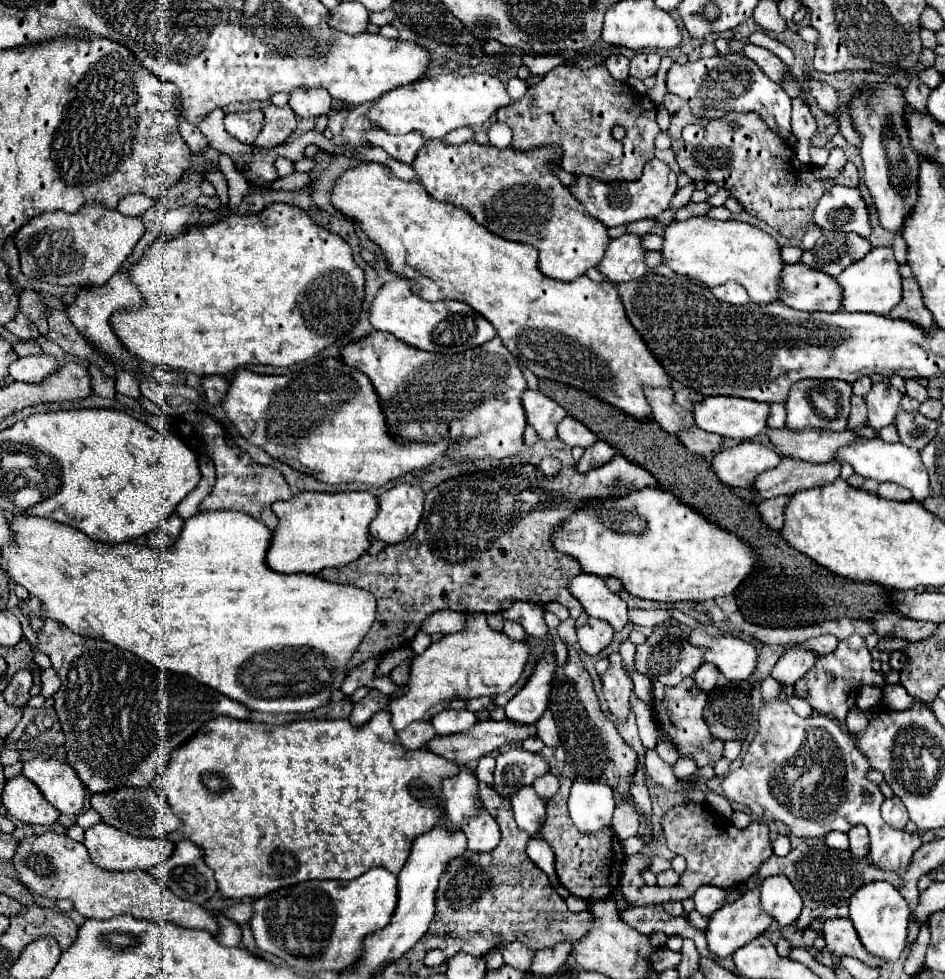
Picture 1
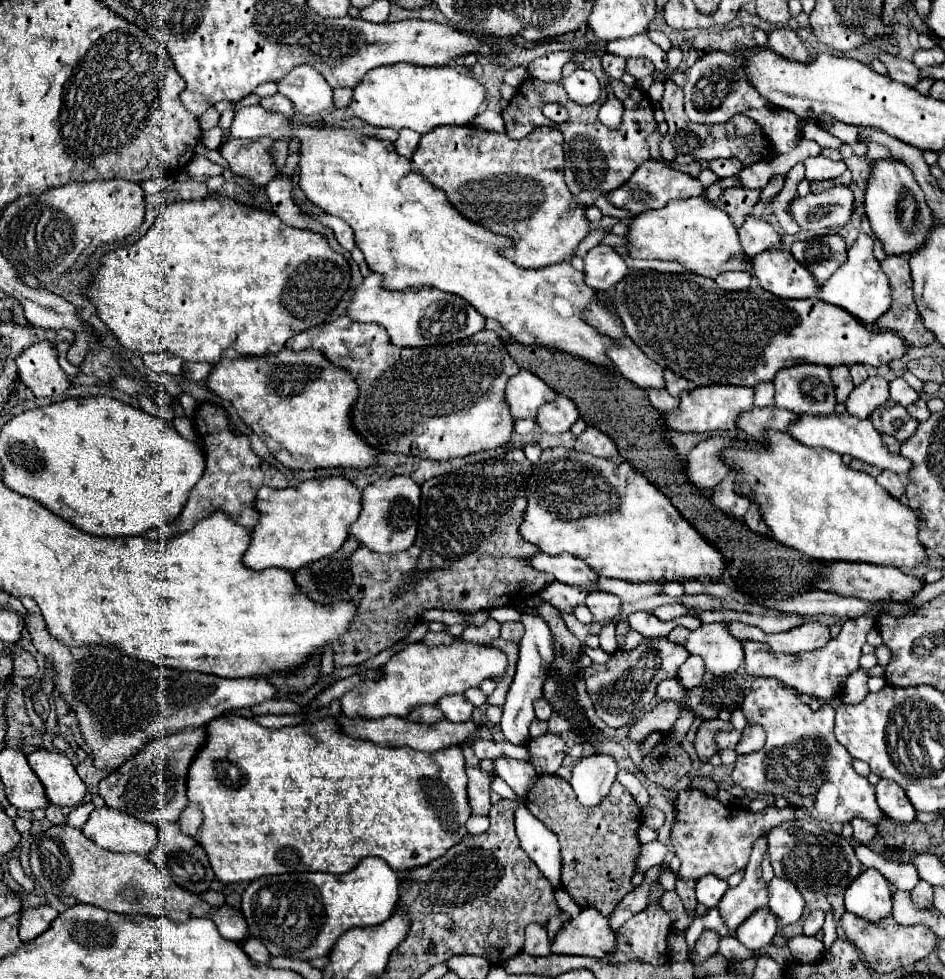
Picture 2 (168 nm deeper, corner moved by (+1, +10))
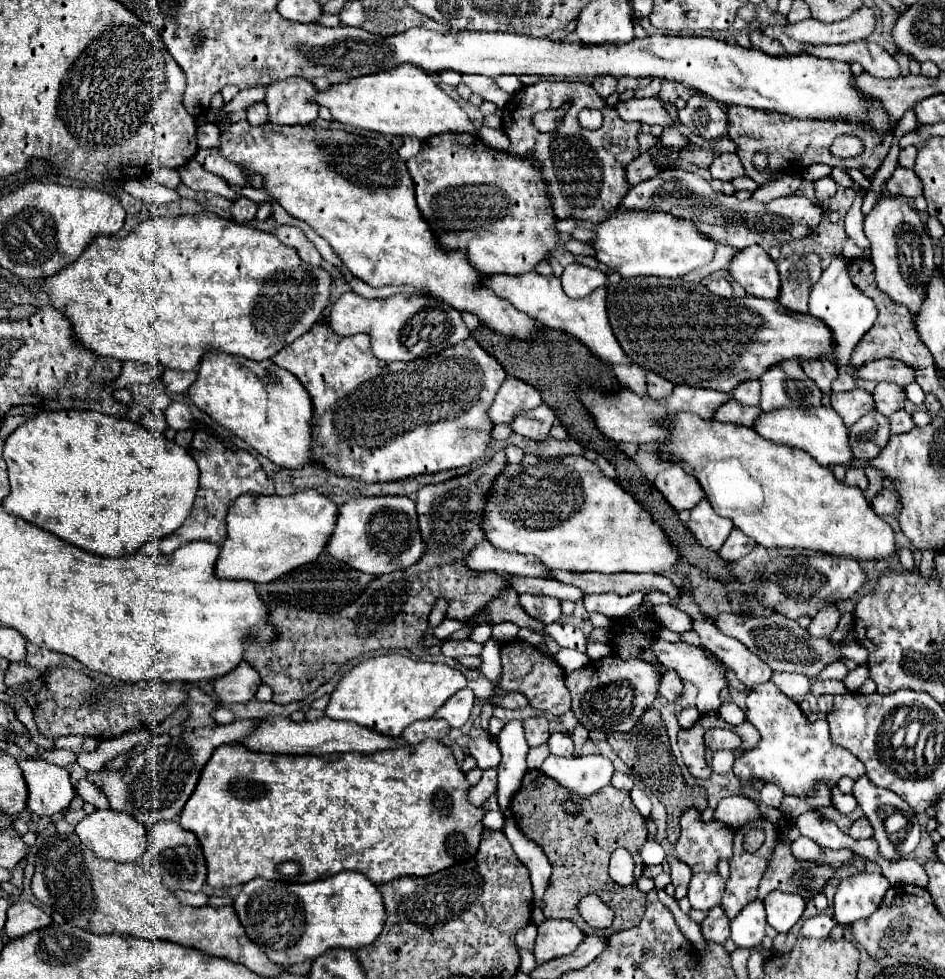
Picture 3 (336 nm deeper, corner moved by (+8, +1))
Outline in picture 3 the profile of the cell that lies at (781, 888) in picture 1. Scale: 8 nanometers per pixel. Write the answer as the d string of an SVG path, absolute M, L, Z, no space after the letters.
M768 893L764 899L768 925L772 925L778 933L788 933L792 925L800 919L804 911L804 899L792 893Z

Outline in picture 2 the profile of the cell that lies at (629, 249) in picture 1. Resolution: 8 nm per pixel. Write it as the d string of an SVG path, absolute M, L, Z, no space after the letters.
M605 244L591 248L583 258L583 262L585 262L583 268L585 284L593 290L601 290L601 288L609 290L627 274L627 266L623 258L611 246Z

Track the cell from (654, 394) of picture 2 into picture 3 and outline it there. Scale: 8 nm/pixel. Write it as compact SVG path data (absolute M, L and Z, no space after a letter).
M614 365L614 373L618 381L640 397L648 397L646 391L646 371L640 365Z

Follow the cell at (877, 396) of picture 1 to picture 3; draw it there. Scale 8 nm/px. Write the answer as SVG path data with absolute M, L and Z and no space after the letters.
M852 389L846 393L832 393L832 407L842 417L844 425L854 425L862 415L874 409L872 393L864 389Z

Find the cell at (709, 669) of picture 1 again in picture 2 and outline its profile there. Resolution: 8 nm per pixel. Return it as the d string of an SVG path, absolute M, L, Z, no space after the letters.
M689 656L687 662L679 668L677 680L679 680L687 690L691 690L691 688L695 688L695 686L701 684L703 674L705 674L705 666L703 666L701 656Z

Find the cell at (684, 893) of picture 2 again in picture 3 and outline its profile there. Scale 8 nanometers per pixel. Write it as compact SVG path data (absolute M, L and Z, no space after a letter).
M670 857L668 863L670 863L672 885L674 885L674 889L676 889L676 891L674 891L674 897L676 897L676 899L682 899L682 897L686 897L686 893L688 893L688 883L690 883L692 871L690 871L682 861L678 861L678 859L674 859L674 857Z

